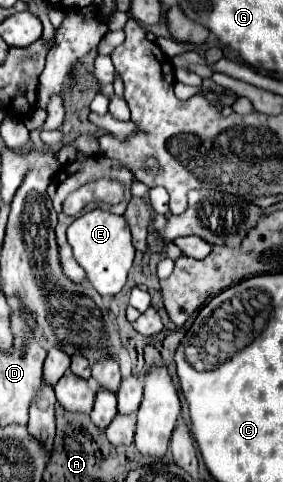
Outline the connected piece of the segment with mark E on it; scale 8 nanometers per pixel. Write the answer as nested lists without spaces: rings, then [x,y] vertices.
[[[102,209],[88,211],[74,219],[68,227],[68,243],[74,251],[74,259],[82,265],[88,281],[100,295],[116,295],[124,285],[128,271],[134,263],[136,247],[132,243],[132,233],[122,215],[114,215]]]

